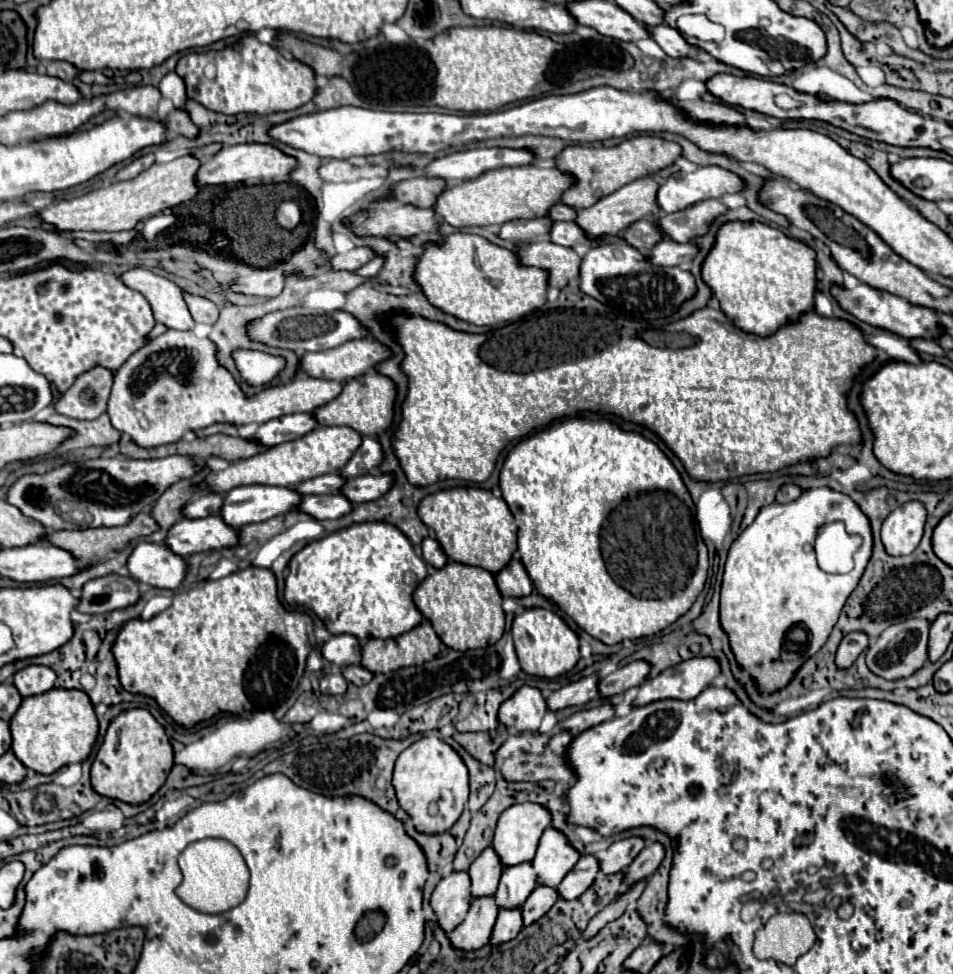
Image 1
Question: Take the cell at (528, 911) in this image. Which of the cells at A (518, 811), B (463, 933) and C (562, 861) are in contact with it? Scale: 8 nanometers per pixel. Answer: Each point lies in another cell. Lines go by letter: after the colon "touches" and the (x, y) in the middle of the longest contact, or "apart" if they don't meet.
A: apart
B: apart
C: touches (546, 886)

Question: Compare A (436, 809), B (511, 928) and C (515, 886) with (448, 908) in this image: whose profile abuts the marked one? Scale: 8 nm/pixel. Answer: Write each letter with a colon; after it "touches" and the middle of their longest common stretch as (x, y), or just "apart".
A: apart
B: apart
C: apart

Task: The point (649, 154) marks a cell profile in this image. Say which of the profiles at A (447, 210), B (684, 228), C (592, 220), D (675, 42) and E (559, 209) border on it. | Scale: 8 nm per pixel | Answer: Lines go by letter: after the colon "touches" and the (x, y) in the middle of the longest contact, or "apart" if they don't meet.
A: touches (569, 174)
B: apart
C: touches (613, 191)
D: apart
E: touches (569, 205)

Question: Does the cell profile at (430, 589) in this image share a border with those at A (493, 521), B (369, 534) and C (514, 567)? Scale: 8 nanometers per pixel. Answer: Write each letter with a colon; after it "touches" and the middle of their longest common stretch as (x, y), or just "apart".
A: touches (472, 565)
B: touches (413, 599)
C: touches (497, 586)

